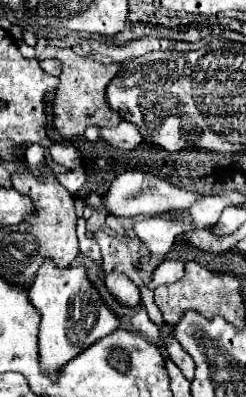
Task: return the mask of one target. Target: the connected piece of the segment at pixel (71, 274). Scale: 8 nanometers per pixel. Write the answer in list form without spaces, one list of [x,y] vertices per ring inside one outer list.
[[[46,261],[44,265],[40,265],[40,269],[36,273],[36,281],[32,283],[32,289],[28,291],[28,295],[30,295],[32,305],[36,305],[36,309],[42,315],[42,321],[40,321],[40,363],[42,363],[42,369],[52,379],[54,379],[54,371],[58,371],[64,363],[74,359],[78,353],[82,353],[94,341],[102,339],[104,335],[108,335],[120,327],[120,317],[104,303],[100,291],[88,279],[88,269],[84,265],[60,269],[56,265],[52,265],[52,261]]]

